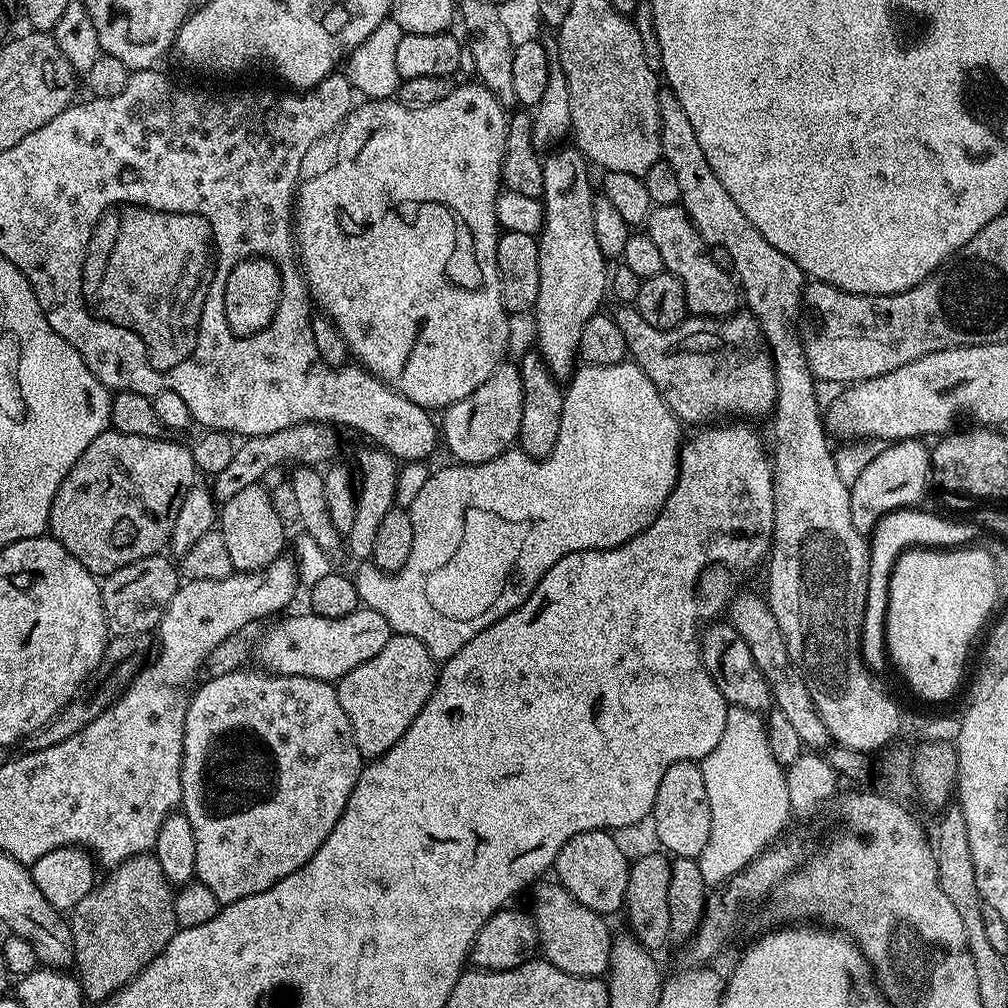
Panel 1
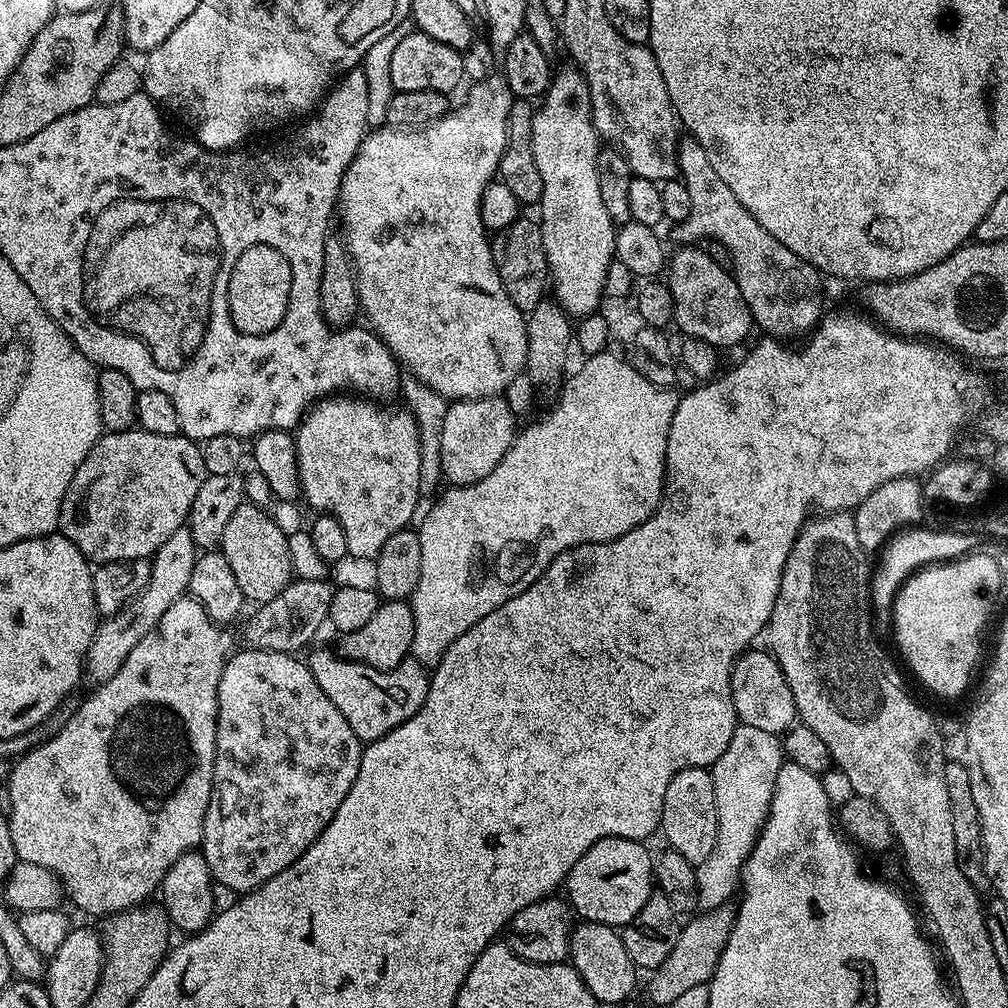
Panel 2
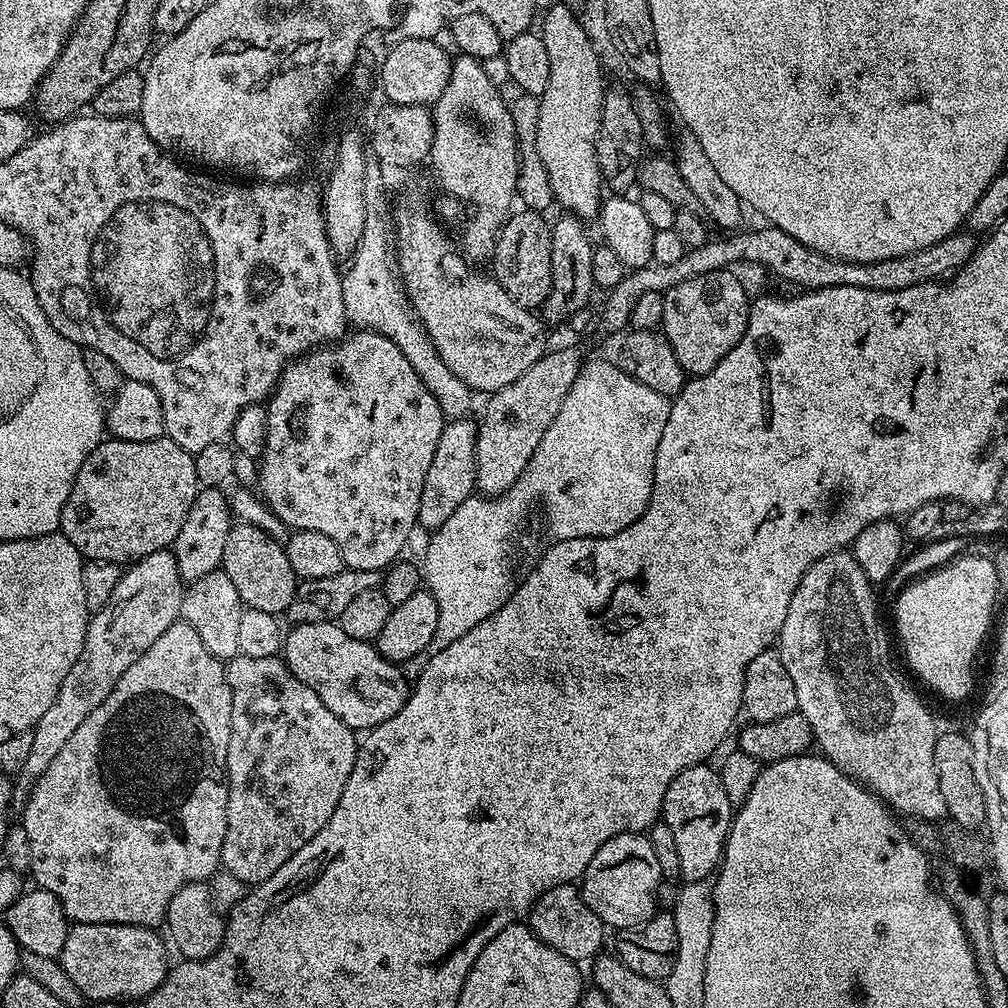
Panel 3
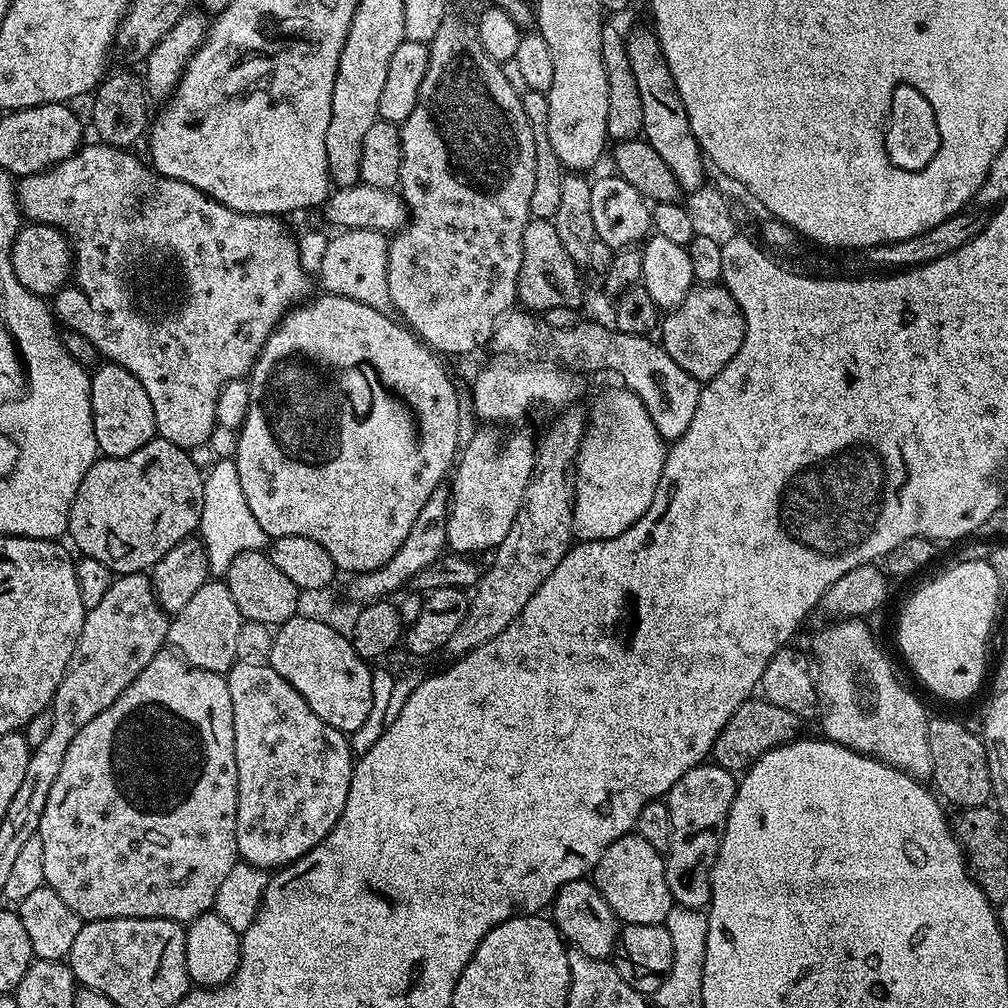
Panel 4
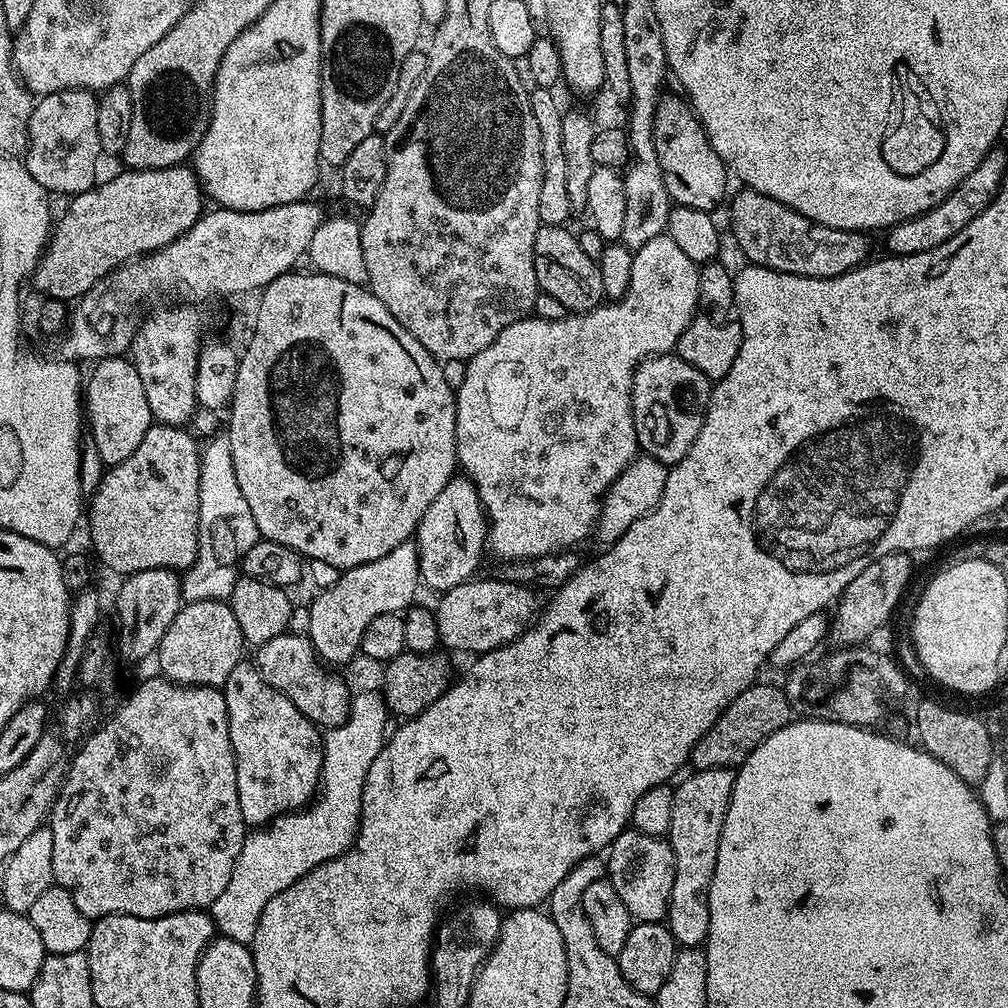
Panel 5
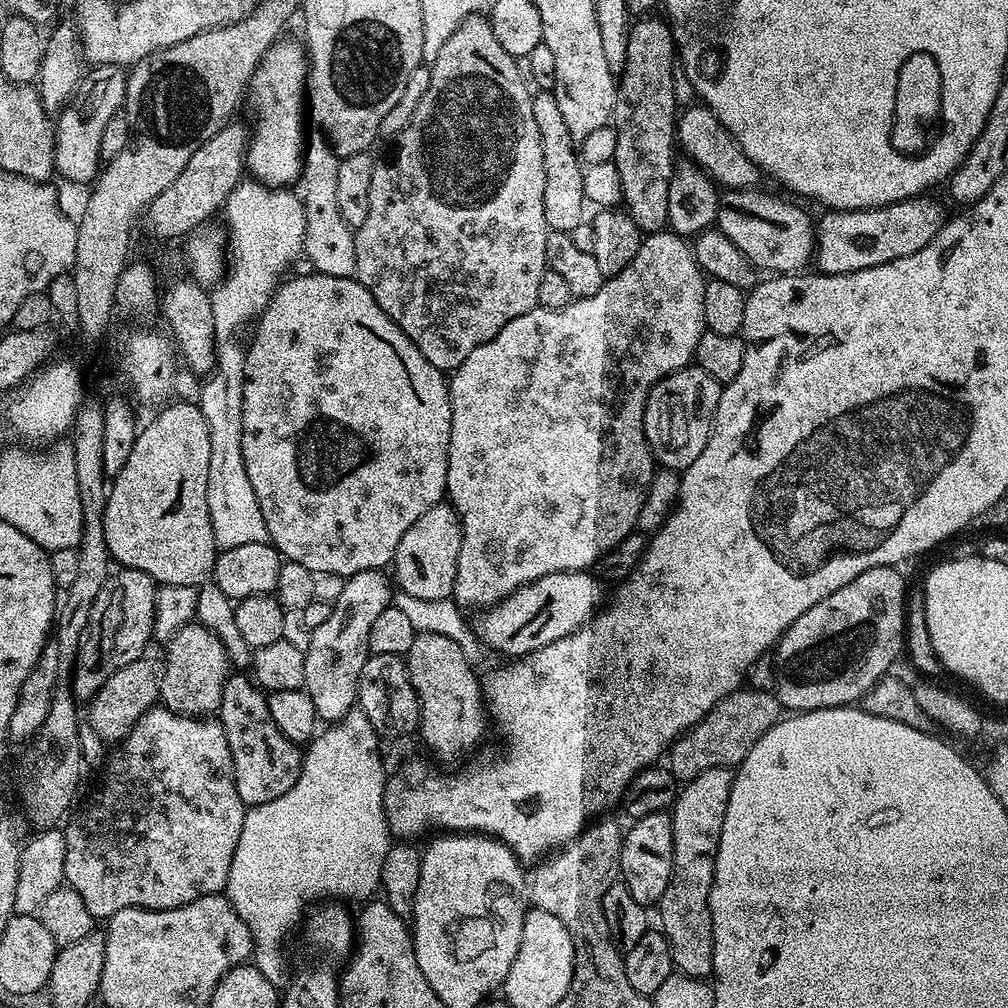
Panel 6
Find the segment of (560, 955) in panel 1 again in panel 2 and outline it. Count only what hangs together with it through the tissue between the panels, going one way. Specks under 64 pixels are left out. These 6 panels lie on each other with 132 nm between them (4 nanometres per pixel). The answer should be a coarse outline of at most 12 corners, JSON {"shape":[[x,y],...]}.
{"shape":[[580,922],[570,963],[601,1005],[620,1004],[638,969],[620,932]]}

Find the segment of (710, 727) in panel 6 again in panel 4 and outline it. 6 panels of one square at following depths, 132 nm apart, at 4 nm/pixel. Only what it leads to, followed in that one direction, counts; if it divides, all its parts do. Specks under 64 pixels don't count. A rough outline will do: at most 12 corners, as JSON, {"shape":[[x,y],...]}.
{"shape":[[763,698],[730,714],[711,759],[743,773],[797,739],[801,717]]}

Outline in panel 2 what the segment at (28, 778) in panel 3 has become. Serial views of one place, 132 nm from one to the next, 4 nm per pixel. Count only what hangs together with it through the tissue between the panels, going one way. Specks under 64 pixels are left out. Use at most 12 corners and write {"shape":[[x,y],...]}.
{"shape":[[174,530],[150,560],[148,585],[99,621],[87,679],[118,674],[188,592],[196,543]]}

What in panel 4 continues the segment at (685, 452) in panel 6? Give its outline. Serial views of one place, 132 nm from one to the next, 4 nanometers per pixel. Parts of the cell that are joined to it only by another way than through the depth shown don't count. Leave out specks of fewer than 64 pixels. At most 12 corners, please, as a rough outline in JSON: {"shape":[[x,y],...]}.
{"shape":[[531,311],[497,324],[497,353],[609,368],[665,442],[690,426],[701,381],[651,335]]}

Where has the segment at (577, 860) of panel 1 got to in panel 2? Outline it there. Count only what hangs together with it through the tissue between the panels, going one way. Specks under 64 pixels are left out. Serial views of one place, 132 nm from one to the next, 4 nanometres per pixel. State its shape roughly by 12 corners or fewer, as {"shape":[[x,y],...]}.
{"shape":[[611,836],[574,862],[566,900],[620,930],[654,891],[654,856]]}

